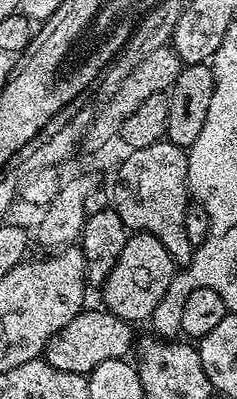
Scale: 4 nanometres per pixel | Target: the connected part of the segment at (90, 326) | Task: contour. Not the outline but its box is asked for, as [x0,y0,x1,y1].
[43,310,134,377]

